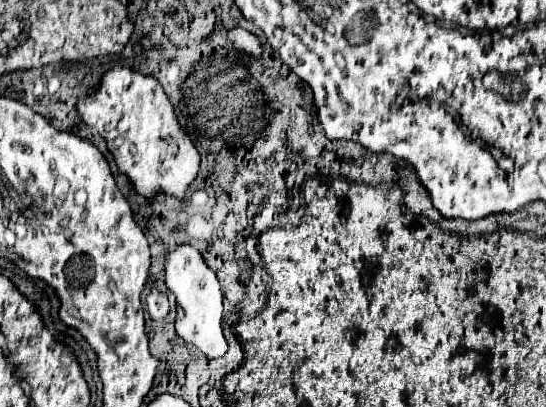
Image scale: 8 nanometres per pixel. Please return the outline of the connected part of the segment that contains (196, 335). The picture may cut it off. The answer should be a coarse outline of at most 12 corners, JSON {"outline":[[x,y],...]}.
{"outline":[[202,254],[164,256],[176,334],[204,356],[226,352],[222,294]]}

